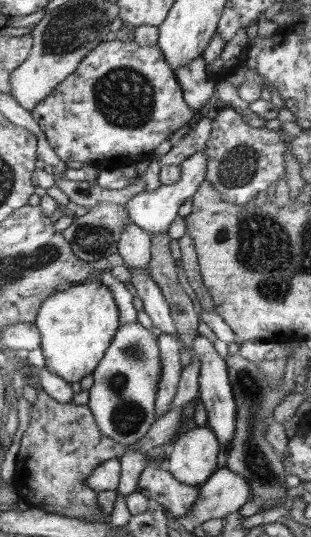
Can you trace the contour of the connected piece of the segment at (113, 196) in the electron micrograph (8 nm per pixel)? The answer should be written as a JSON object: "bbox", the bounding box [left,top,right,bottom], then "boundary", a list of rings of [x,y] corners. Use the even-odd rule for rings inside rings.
{"bbox":[46,175,146,208],"boundary":[[[55,175],[50,177],[46,182],[56,183],[61,191],[77,205],[91,208],[100,203],[118,203],[126,207],[128,201],[138,193],[145,191],[146,183],[143,176],[137,176],[135,182],[121,189],[109,189],[100,186],[96,180],[93,181],[71,181],[65,176]]]}

